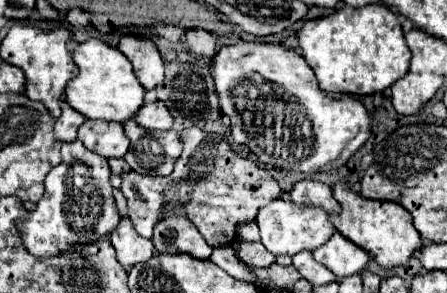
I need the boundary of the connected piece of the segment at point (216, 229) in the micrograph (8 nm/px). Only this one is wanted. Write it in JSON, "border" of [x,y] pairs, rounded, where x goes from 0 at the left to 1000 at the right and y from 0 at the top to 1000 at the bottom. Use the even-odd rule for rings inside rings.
{"border":[[[443,433],[403,454],[412,515],[398,536],[385,597],[340,604],[286,584],[273,597],[273,659],[286,679],[286,734],[318,809],[340,809],[340,782],[367,741],[425,747],[470,843],[515,836],[528,809],[528,768],[573,747],[582,700],[626,672],[626,638],[600,577],[519,515],[510,481],[456,454]],[[304,625],[304,666],[295,631]]]}

